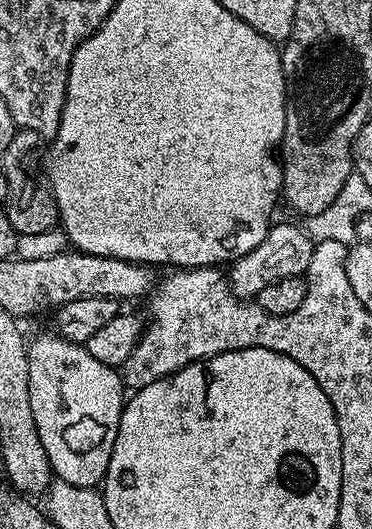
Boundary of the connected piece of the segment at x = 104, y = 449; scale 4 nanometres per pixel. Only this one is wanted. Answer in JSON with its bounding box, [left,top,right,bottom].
[28,333,128,488]

